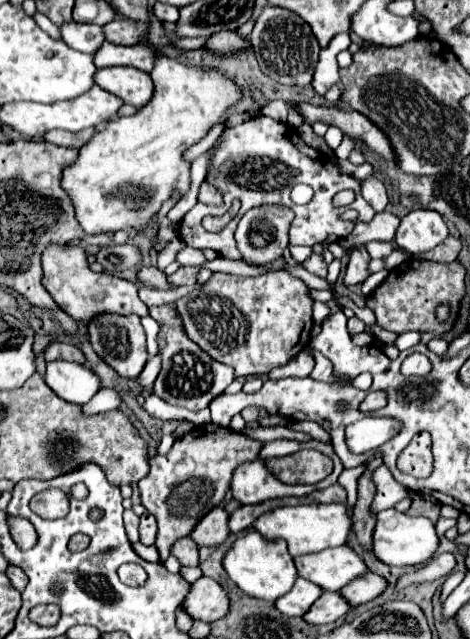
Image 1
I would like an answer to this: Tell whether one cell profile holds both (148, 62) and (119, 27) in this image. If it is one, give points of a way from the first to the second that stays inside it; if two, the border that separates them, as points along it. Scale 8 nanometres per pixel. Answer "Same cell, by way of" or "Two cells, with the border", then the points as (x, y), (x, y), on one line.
Two cells, with the border (105, 41), (111, 42), (112, 44), (119, 44), (122, 46), (133, 46), (134, 44), (140, 43)

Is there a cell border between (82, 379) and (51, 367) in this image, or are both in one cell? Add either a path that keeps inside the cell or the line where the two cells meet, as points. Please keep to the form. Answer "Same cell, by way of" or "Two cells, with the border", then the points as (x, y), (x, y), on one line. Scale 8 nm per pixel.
Same cell, by way of (64, 383)

